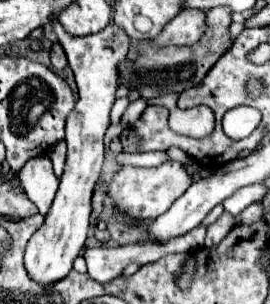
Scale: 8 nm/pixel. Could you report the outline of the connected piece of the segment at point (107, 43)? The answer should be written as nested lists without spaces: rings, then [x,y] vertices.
[[[52,19],[54,31],[60,39],[60,45],[64,47],[66,55],[70,57],[70,67],[74,71],[76,83],[78,83],[78,95],[80,99],[76,101],[76,107],[70,111],[68,121],[66,121],[66,143],[68,143],[68,157],[66,157],[66,165],[64,165],[64,175],[60,179],[60,187],[56,193],[56,199],[46,215],[44,225],[32,235],[32,239],[28,241],[26,247],[26,255],[24,255],[24,265],[26,271],[30,275],[32,281],[36,283],[54,283],[60,281],[62,277],[66,277],[72,269],[74,259],[78,257],[78,251],[84,247],[86,237],[88,237],[88,227],[90,227],[90,213],[92,213],[92,193],[94,187],[100,179],[100,171],[102,171],[102,163],[104,163],[104,133],[110,125],[110,109],[116,101],[116,89],[118,89],[118,65],[126,59],[128,47],[130,47],[130,37],[124,33],[122,27],[118,27],[116,23],[110,23],[106,29],[102,29],[100,33],[94,35],[86,35],[86,37],[70,37],[62,25],[58,23],[58,19]]]

